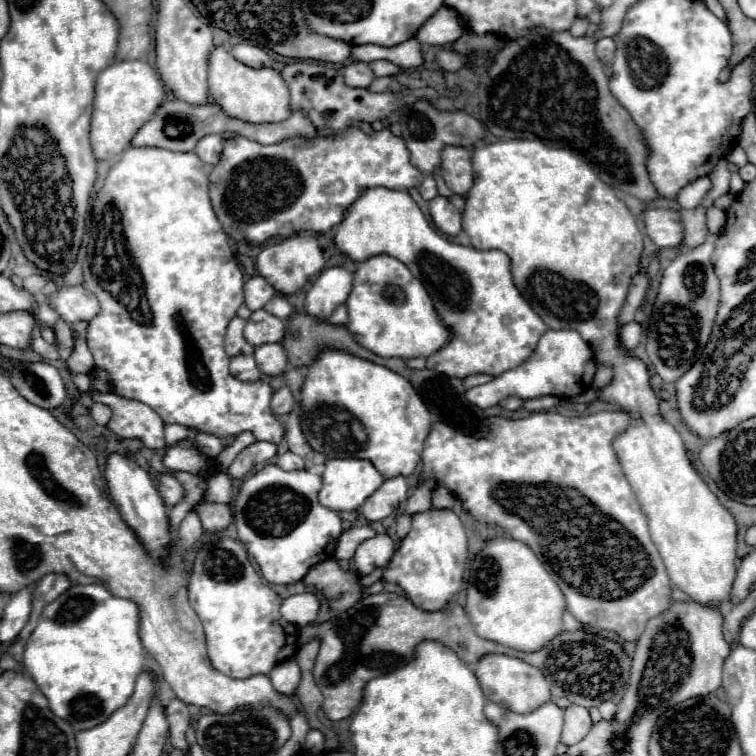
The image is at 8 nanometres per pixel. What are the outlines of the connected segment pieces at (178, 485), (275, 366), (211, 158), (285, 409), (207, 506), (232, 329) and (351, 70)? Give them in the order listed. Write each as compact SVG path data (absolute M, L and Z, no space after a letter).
M167 473L159 476L158 491L160 491L160 495L162 495L162 499L164 499L164 503L166 503L168 509L174 507L174 505L178 505L184 499L184 495L186 495L184 485L176 477Z
M266 343L266 345L260 345L256 347L256 365L258 369L268 375L268 377L278 377L284 373L286 365L288 365L288 359L286 359L286 353L284 353L284 347L282 343Z
M208 135L208 137L202 137L196 145L196 155L208 163L208 165L216 165L218 157L220 157L220 149L222 149L222 143L224 139L220 135Z
M282 387L282 389L276 391L274 397L272 397L272 409L274 409L274 413L278 413L278 415L290 413L290 411L294 409L294 405L296 405L296 399L294 399L290 387Z
M202 499L194 505L194 513L200 517L202 529L208 535L214 535L216 531L226 529L234 519L230 505L214 503L214 501L206 501L206 499Z
M234 317L230 323L228 323L228 329L226 329L226 353L230 357L234 355L240 355L240 353L254 353L254 347L244 339L242 331L244 331L244 325L248 321L242 319L242 317Z
M362 61L348 63L344 67L344 81L350 87L370 87L370 83L374 81L374 73L368 63L362 63Z

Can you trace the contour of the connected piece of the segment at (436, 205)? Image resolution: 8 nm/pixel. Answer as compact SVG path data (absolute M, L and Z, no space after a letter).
M434 197L430 201L430 215L434 225L444 231L446 235L458 235L462 229L462 217L458 213L458 209L450 203L450 199L446 197Z

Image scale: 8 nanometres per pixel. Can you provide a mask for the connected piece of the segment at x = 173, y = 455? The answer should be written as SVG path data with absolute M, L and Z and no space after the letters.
M168 447L162 463L170 471L188 471L188 473L202 473L202 453L198 449L182 449L182 447Z

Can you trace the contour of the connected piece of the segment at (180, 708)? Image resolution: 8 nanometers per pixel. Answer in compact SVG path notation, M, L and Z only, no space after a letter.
M172 699L166 705L166 719L168 719L168 725L170 725L172 747L188 749L188 743L186 743L186 731L188 731L188 725L190 725L188 705L180 699Z

